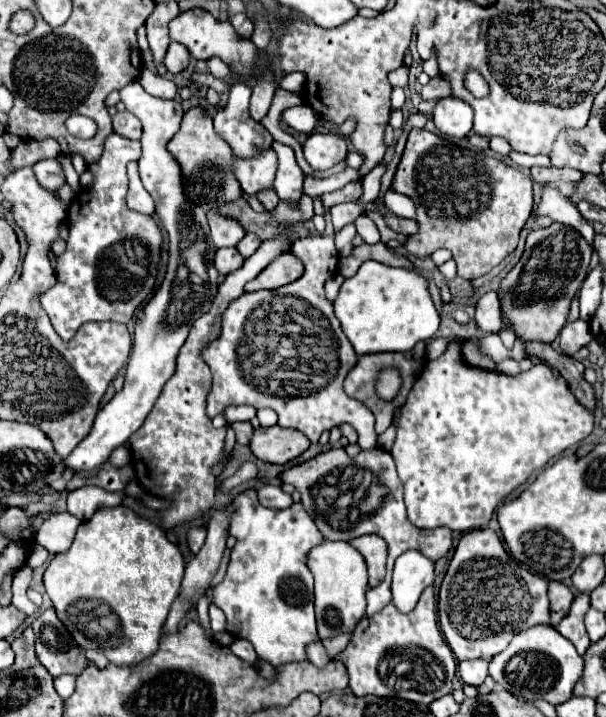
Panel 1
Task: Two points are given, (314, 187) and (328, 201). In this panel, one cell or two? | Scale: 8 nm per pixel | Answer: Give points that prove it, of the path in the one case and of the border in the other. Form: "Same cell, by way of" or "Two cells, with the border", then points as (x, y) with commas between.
Two cells, with the border (321, 197), (323, 196), (323, 194), (329, 192), (336, 192), (337, 190), (344, 188), (347, 184), (351, 182), (361, 182)

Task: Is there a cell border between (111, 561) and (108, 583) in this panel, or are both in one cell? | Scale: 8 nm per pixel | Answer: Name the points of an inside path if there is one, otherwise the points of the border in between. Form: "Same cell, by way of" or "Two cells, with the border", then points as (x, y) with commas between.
Same cell, by way of (109, 572)

